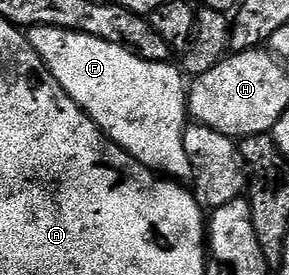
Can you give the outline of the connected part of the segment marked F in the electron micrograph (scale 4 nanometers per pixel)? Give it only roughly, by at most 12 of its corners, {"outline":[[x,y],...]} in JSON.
{"outline":[[57,27],[26,33],[53,78],[152,172],[191,180],[188,85]]}

